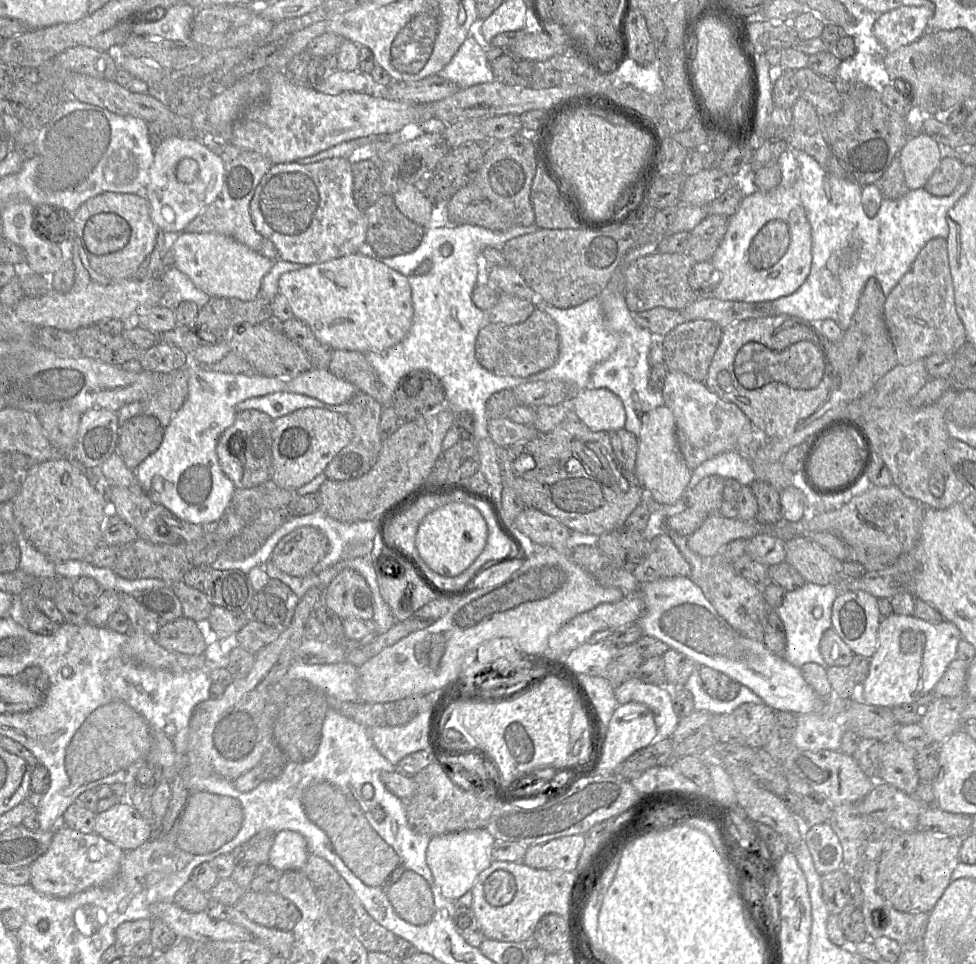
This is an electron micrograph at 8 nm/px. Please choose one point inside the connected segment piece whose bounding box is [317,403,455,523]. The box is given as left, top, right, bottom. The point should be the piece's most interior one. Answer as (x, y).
(407, 457)

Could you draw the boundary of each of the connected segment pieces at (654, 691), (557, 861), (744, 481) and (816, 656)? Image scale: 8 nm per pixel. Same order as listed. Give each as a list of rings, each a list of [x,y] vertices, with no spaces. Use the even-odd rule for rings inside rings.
[[[634,676],[614,688],[619,705],[637,702],[646,705],[654,715],[656,739],[670,738],[679,717],[673,708],[673,690],[666,685],[648,684]]]
[[[584,834],[558,837],[530,845],[522,862],[532,868],[575,870],[585,844]]]
[[[728,451],[720,453],[700,464],[696,469],[691,471],[690,481],[685,489],[686,492],[691,491],[703,478],[709,475],[718,475],[724,479],[734,479],[742,486],[749,486],[756,480],[756,476],[751,468],[747,458],[737,451]]]
[[[806,582],[800,588],[786,592],[781,603],[775,609],[783,622],[786,634],[786,648],[783,658],[797,668],[806,663],[816,663],[823,668],[829,668],[820,653],[820,641],[826,630],[831,628],[832,606],[839,595],[835,582],[818,585]]]

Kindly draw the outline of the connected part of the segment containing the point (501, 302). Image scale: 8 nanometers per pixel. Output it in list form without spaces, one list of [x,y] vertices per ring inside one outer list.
[[[500,294],[497,303],[487,311],[488,322],[516,325],[527,320],[534,312],[533,302],[509,294]]]

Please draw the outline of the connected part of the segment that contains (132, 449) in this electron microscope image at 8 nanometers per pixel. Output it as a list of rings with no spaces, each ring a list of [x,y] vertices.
[[[140,413],[119,425],[116,451],[125,465],[134,470],[159,448],[164,431],[157,418]]]

